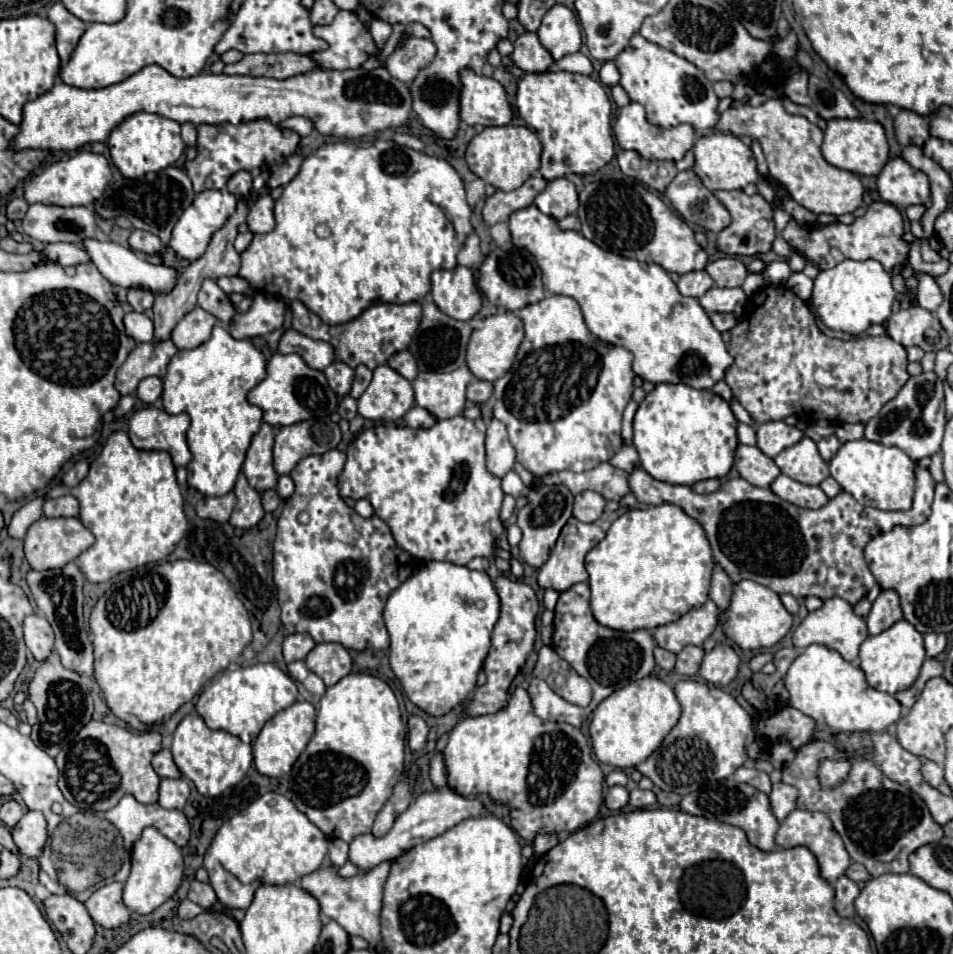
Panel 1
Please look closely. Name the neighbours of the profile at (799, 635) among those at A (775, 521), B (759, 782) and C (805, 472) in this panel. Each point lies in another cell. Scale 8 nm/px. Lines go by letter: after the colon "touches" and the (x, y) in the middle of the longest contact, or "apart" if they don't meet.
A: touches (840, 597)
B: apart
C: apart

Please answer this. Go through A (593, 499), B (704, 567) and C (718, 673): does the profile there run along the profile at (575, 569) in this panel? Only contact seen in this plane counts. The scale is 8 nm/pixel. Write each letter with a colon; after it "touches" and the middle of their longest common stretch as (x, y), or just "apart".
A: touches (584, 521)
B: touches (587, 554)
C: apart

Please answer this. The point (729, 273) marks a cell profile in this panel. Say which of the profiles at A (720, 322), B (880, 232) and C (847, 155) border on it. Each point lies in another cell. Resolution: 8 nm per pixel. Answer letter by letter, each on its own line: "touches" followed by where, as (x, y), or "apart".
A: apart
B: apart
C: apart

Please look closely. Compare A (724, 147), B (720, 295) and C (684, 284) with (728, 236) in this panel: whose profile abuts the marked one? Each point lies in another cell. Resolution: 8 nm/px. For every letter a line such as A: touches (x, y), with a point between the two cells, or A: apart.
A: touches (727, 190)
B: apart
C: apart

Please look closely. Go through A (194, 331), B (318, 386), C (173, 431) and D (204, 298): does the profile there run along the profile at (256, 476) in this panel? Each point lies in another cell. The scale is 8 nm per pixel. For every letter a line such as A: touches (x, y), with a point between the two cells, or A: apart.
A: apart
B: touches (269, 425)
C: apart
D: apart

